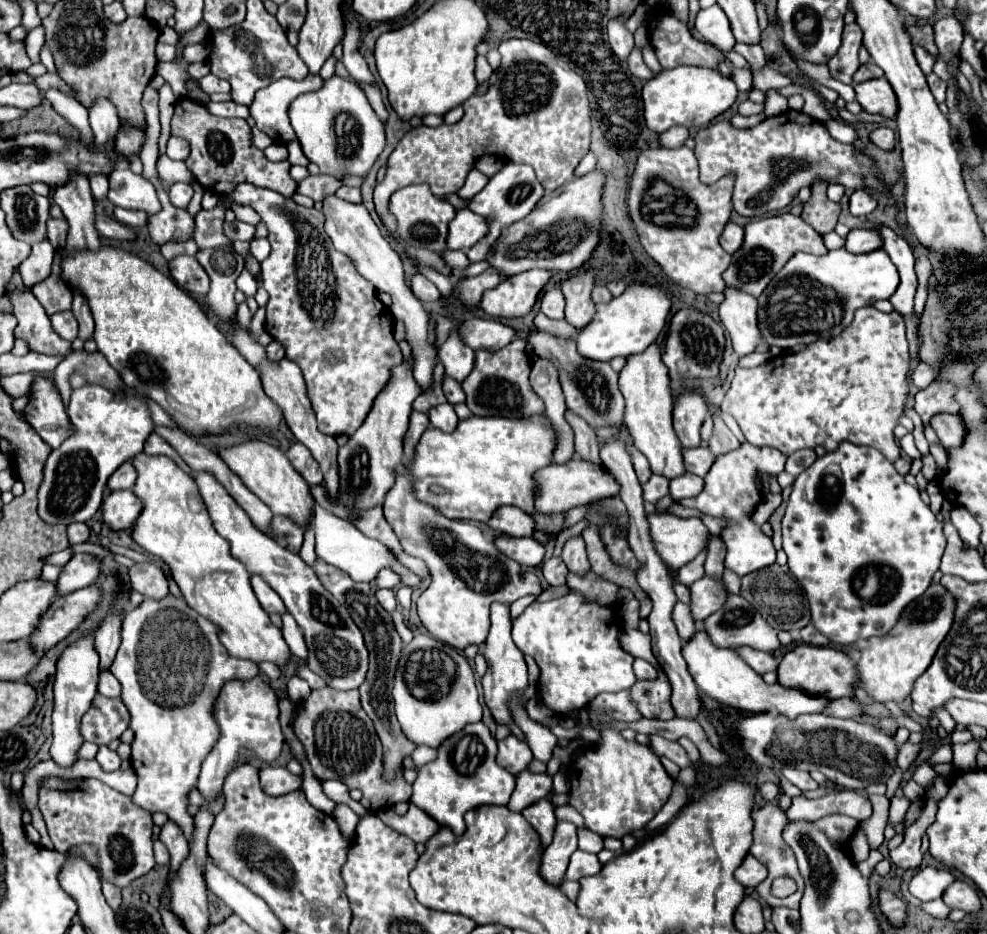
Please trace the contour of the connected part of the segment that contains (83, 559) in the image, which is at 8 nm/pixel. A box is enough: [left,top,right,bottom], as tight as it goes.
[57,554,99,594]

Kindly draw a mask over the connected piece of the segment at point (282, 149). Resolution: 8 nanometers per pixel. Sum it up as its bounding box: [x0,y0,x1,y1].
[264,143,288,162]

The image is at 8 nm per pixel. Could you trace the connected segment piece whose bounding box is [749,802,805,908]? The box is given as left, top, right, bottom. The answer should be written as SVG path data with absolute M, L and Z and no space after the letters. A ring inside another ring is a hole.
M769 802L769 804L765 804L763 808L755 810L753 820L755 820L755 828L753 828L753 846L751 846L749 852L751 852L759 862L763 862L763 864L769 868L769 876L767 876L755 890L759 892L759 896L761 896L771 908L775 908L775 906L799 908L800 900L805 890L805 883L800 875L797 860L795 854L793 854L793 850L791 850L791 846L787 846L787 842L785 842L783 836L781 836L783 830L785 830L785 826L791 822L791 820L787 818L787 812L785 812L783 808L779 808L777 802ZM779 876L789 876L789 878L792 878L797 884L795 894L791 894L791 896L787 896L787 898L783 898L783 900L771 898L771 892L769 892L771 882L773 882L775 878L779 878Z

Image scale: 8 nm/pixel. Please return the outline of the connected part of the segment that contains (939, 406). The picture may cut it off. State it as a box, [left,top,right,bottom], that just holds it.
[915,382,961,426]

